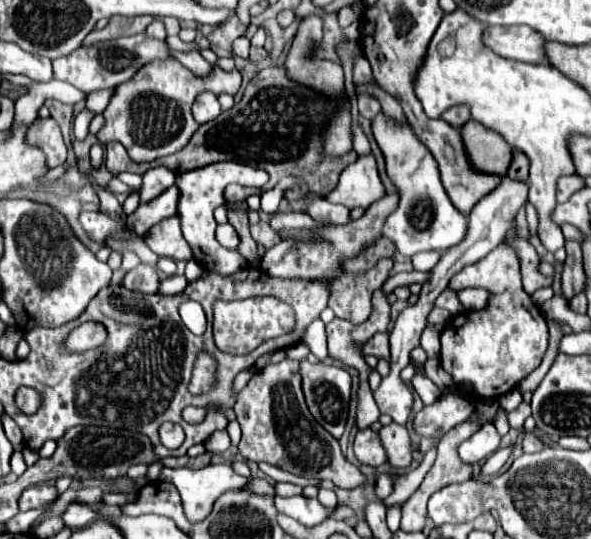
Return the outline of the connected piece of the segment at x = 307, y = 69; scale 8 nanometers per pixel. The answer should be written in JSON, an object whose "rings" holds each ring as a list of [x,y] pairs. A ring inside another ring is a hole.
{"rings":[[[306,16],[298,28],[298,34],[292,42],[292,48],[288,52],[284,66],[290,80],[298,80],[298,84],[306,84],[308,88],[314,88],[314,92],[322,92],[322,96],[336,100],[336,98],[342,98],[342,92],[344,92],[344,72],[340,64],[328,64],[314,56],[320,40],[322,40],[322,20],[318,16]]]}

